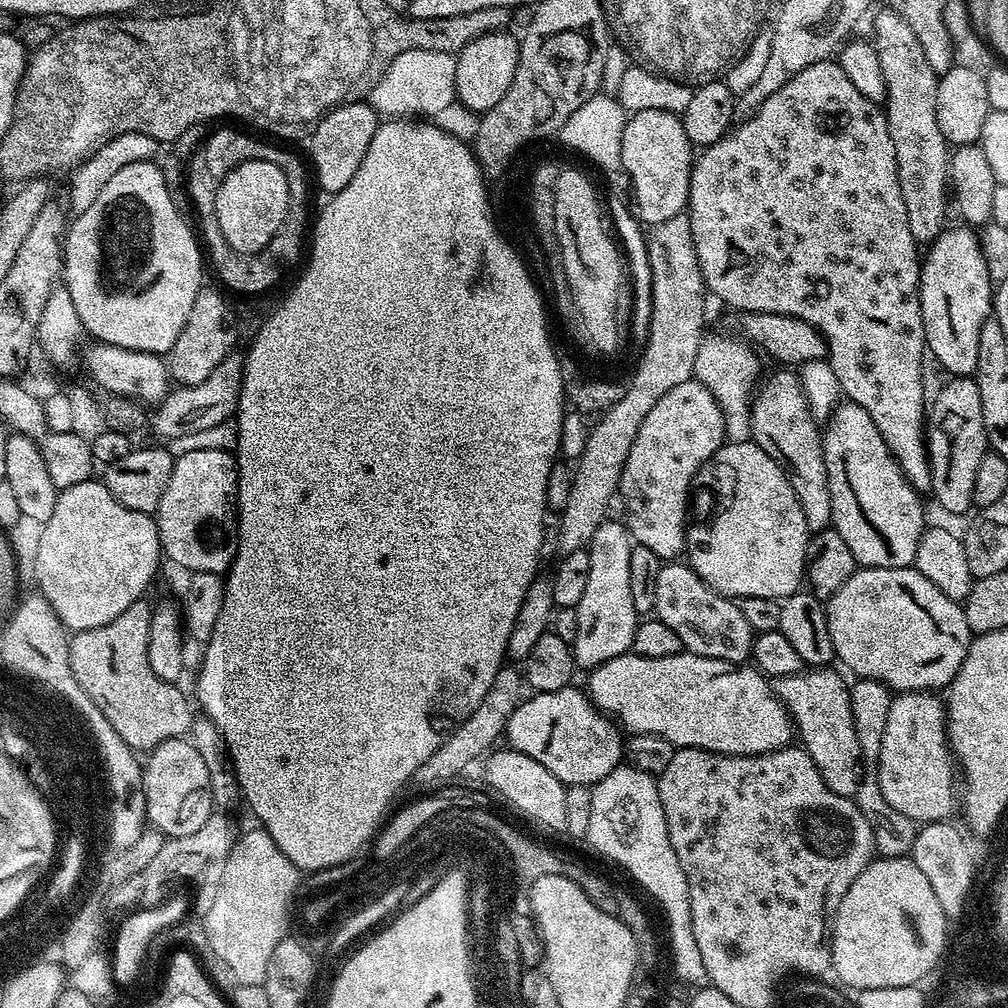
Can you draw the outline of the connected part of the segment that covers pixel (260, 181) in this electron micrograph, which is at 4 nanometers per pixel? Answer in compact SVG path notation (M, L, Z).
M251 160L230 170L216 189L216 213L226 242L244 256L255 256L280 233L288 215L286 174L274 162Z

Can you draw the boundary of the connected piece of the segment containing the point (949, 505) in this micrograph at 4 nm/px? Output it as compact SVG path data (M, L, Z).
M954 376L945 379L945 384L936 392L936 397L931 397L930 407L926 412L926 439L928 441L928 461L930 462L930 474L932 475L931 499L934 498L946 511L952 516L960 516L967 508L973 507L972 499L974 498L974 478L978 474L978 466L982 466L982 458L989 451L988 439L984 433L984 423L982 422L982 394L978 394L978 386L972 376Z

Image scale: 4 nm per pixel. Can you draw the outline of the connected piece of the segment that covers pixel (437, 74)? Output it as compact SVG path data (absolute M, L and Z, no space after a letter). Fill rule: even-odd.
M429 50L399 54L366 100L384 118L436 118L456 100L456 58Z

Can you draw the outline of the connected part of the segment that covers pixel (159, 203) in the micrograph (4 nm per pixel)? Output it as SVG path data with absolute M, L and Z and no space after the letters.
M130 162L130 166L122 166L122 170L102 186L102 194L98 194L90 210L79 213L69 223L62 245L62 280L74 302L74 310L78 310L81 329L87 335L89 332L93 341L135 352L166 354L178 334L182 334L190 306L194 306L194 298L200 293L204 272L200 269L202 248L197 233L194 228L192 233L172 196L173 189L168 188L159 163Z

